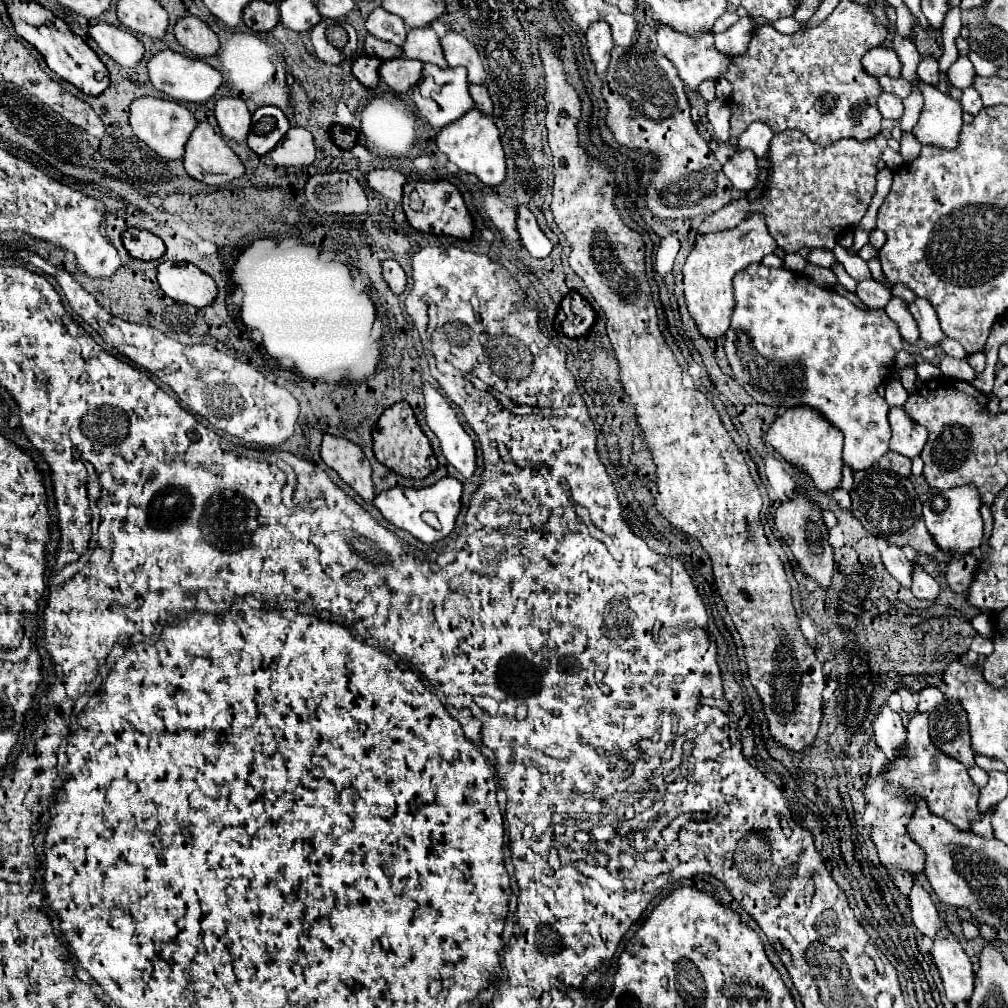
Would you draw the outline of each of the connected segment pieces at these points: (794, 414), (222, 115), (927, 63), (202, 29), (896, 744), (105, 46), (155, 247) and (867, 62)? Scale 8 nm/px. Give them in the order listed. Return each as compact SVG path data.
M811 408L787 410L765 432L763 442L765 442L765 446L779 452L793 468L805 472L813 480L813 486L819 492L827 494L841 486L843 434L837 428L831 428L831 424L827 424L827 420L823 420L823 416L819 416L819 412L815 412Z
M223 96L215 102L215 118L227 138L245 142L251 126L251 112L241 98Z
M923 58L919 68L917 68L917 76L925 82L925 84L931 84L935 86L939 82L939 64L935 58Z
M181 16L173 26L177 42L197 56L213 56L219 50L217 34L197 16Z
M885 702L879 710L879 714L873 720L873 738L879 750L895 760L899 750L905 744L905 728L901 724L901 716L891 710L891 706Z
M97 22L89 28L89 34L103 50L103 54L107 54L111 60L125 68L137 66L145 54L145 48L137 40L137 36L125 28L111 26L107 22Z
M127 228L121 232L121 240L125 250L139 260L159 260L165 254L163 240L147 230Z
M873 48L871 52L867 52L861 58L861 64L863 64L865 72L869 72L875 78L879 78L879 76L897 78L901 72L901 62L899 62L899 56L895 54L895 50Z

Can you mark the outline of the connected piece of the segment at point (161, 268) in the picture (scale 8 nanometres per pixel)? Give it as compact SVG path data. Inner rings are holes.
M161 262L157 266L157 282L169 298L195 308L209 306L217 296L213 278L193 264Z

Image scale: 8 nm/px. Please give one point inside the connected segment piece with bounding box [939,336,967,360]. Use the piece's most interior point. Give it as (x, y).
(951, 347)

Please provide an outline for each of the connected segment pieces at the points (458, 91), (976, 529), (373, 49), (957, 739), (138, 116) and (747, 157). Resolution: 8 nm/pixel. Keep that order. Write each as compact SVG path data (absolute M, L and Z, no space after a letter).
M425 64L421 74L437 74L437 84L441 86L439 92L439 102L435 100L425 100L419 94L419 86L413 86L413 100L417 110L423 114L423 118L435 126L435 128L443 128L451 122L455 122L457 118L461 118L465 112L469 112L475 104L471 100L471 94L467 90L467 72L463 66L457 68L439 68L435 64Z
M965 484L965 486L957 486L945 492L939 492L943 498L947 498L947 508L937 514L931 510L931 500L923 502L923 520L927 524L929 534L933 536L933 542L937 544L937 548L941 552L947 554L947 558L963 558L965 554L971 554L973 550L977 550L981 546L983 540L983 520L979 514L979 506L981 506L981 498L979 492L973 484Z
M367 34L365 42L363 42L363 48L369 56L375 56L379 60L391 60L391 58L399 58L401 56L401 48L397 48L395 44L391 42L383 42L371 34Z
M927 686L919 692L919 706L917 706L917 712L927 712L929 714L929 734L931 734L931 740L933 744L941 750L941 752L947 752L947 756L959 760L961 764L967 766L969 770L969 776L973 778L975 786L977 788L983 788L989 780L989 774L983 772L975 762L973 762L973 750L971 750L971 742L969 742L969 722L967 722L967 714L963 710L963 706L953 700L953 698L947 698L943 696L943 692L939 688L933 688L933 686Z
M145 96L145 98L137 98L131 102L131 128L133 128L133 134L141 140L145 140L149 144L149 138L147 138L147 130L167 130L167 132L173 132L173 146L171 146L171 140L163 144L163 136L161 136L161 142L157 144L157 152L163 156L163 158L169 158L169 160L179 160L183 156L183 146L187 142L187 136L191 134L191 130L195 128L195 116L181 104L177 102L171 102L171 100L161 100L161 98L155 98L155 96Z
M737 148L737 152L723 164L721 170L731 180L731 184L743 192L747 192L755 186L757 174L759 174L757 158L747 148Z

